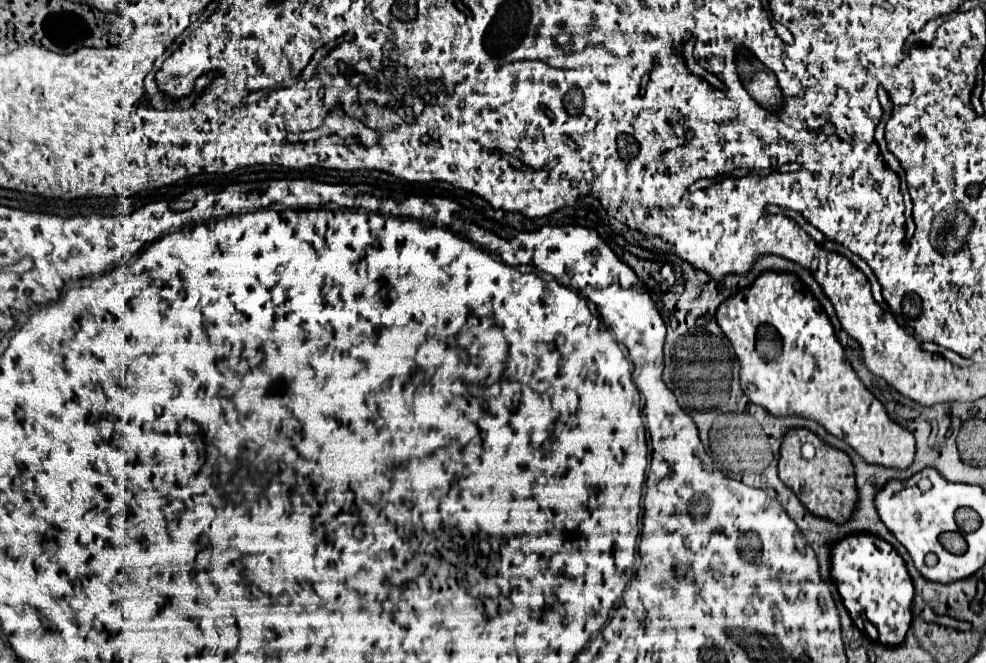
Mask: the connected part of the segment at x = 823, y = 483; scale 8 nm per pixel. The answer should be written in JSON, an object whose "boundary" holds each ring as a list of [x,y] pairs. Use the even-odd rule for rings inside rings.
{"boundary":[[[793,429],[785,435],[779,457],[779,477],[789,489],[795,491],[795,495],[801,499],[807,511],[811,511],[811,515],[825,517],[839,525],[847,523],[853,517],[853,511],[857,507],[857,485],[855,485],[855,473],[849,455],[821,443],[821,439],[809,433],[807,429]],[[803,443],[811,443],[815,447],[813,459],[805,459],[801,455]]]}

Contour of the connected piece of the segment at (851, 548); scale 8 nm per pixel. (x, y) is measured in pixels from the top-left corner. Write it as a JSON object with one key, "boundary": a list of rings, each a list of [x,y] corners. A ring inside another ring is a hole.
{"boundary":[[[849,535],[833,545],[833,581],[843,597],[855,625],[863,627],[861,615],[867,617],[879,631],[879,643],[887,647],[897,647],[905,641],[911,625],[911,605],[913,605],[913,581],[899,553],[883,539],[875,535]]]}

